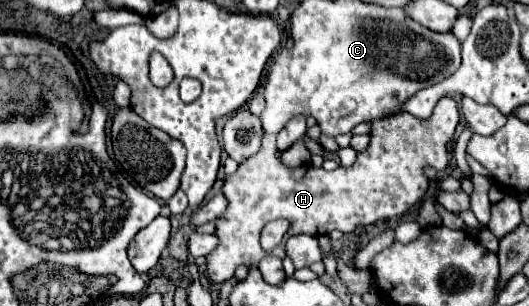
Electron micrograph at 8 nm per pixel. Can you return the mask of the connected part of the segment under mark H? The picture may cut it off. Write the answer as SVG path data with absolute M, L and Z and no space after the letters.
M443 97L425 121L405 111L381 121L375 119L371 121L369 147L357 155L351 167L337 167L335 171L325 171L311 163L287 167L279 159L275 135L265 135L261 149L225 179L223 195L229 205L215 221L219 245L217 251L207 257L209 279L227 281L233 277L236 267L257 266L267 255L259 245L261 229L273 219L287 219L293 235L307 233L319 237L333 229L351 233L357 227L367 227L381 219L401 217L427 193L429 179L425 177L423 167L431 165L437 171L447 167L447 143L451 141L457 123L457 103L451 97Z

